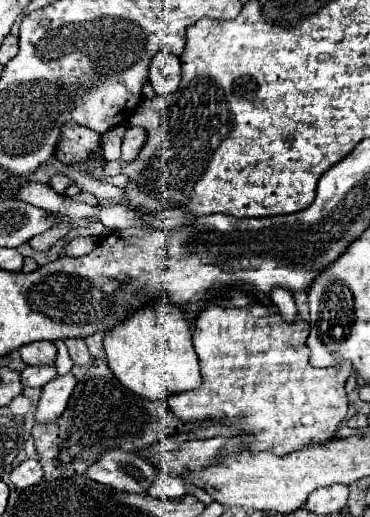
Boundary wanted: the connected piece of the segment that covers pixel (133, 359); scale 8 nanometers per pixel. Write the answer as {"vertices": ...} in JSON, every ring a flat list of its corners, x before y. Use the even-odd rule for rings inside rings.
{"vertices":[[157,300,155,306,131,312,123,324,105,334,105,352,107,364,119,382,147,400,161,400,201,386,199,358,191,342,191,324,187,322,185,312,175,308,171,300]]}

